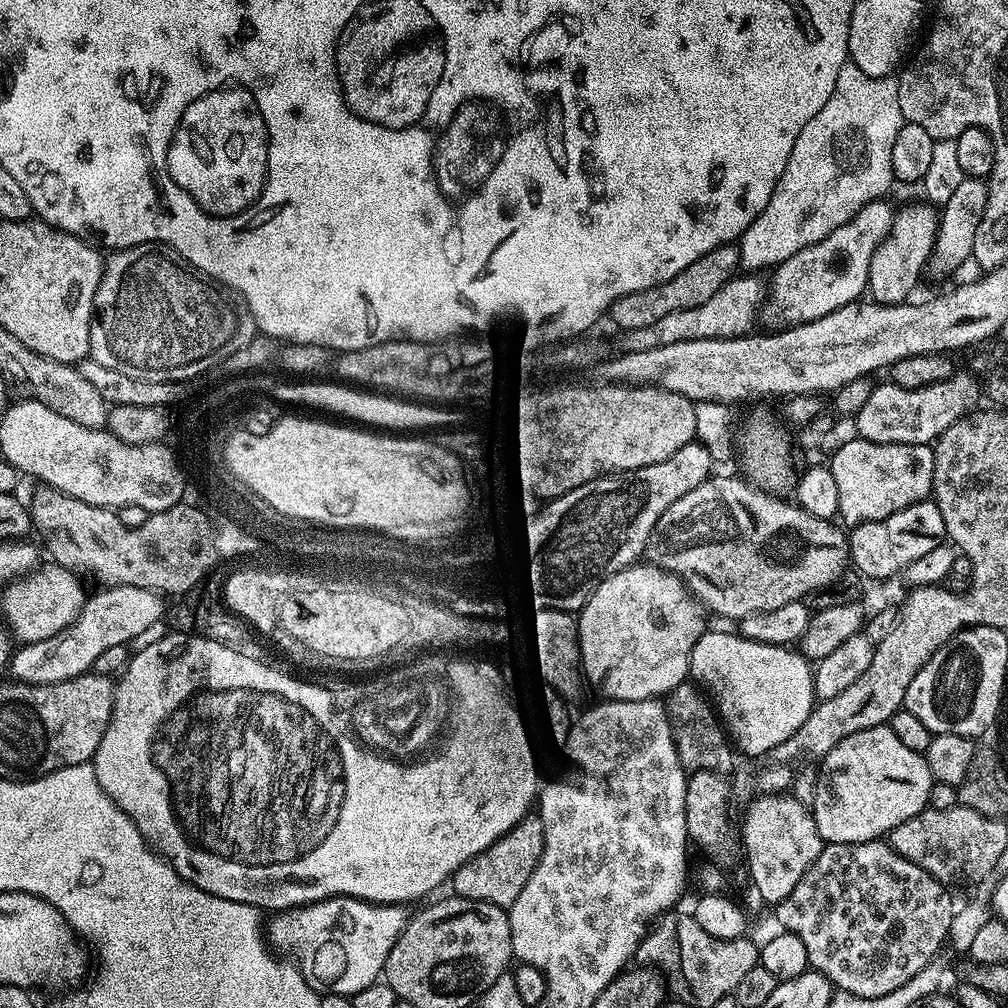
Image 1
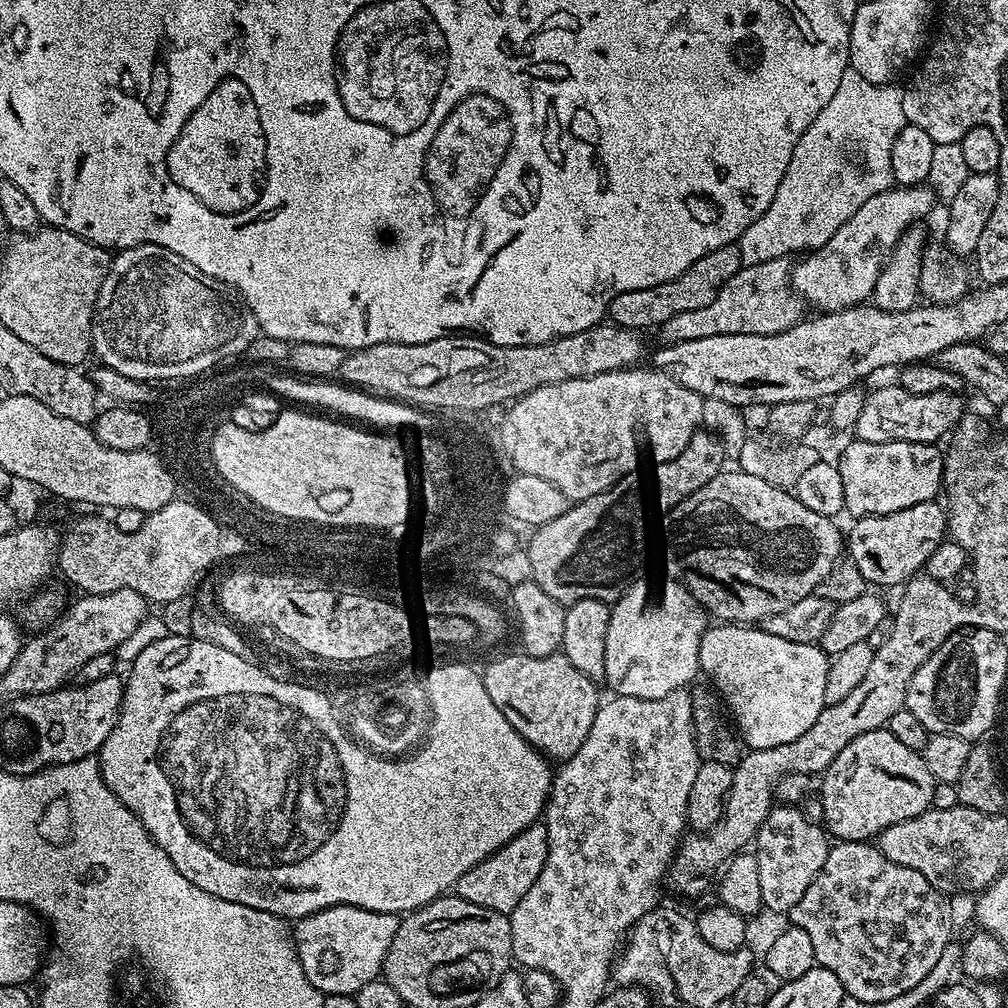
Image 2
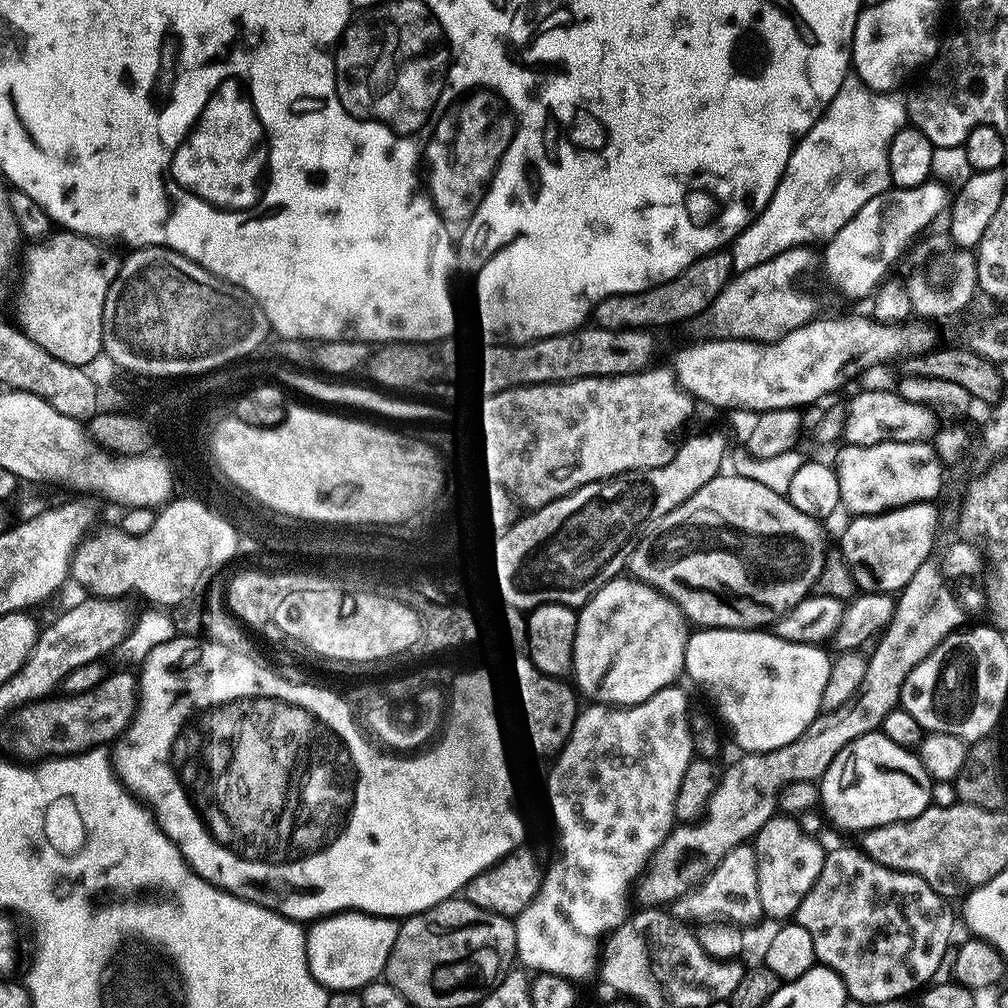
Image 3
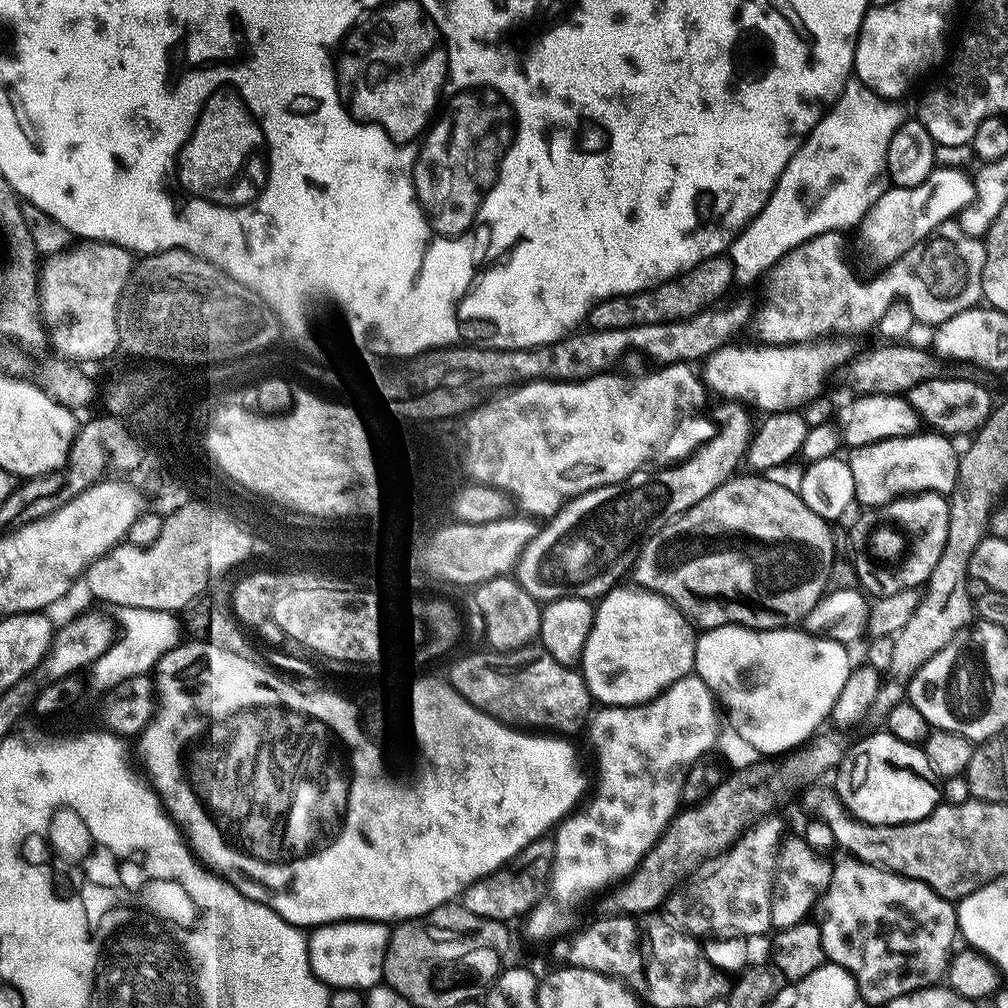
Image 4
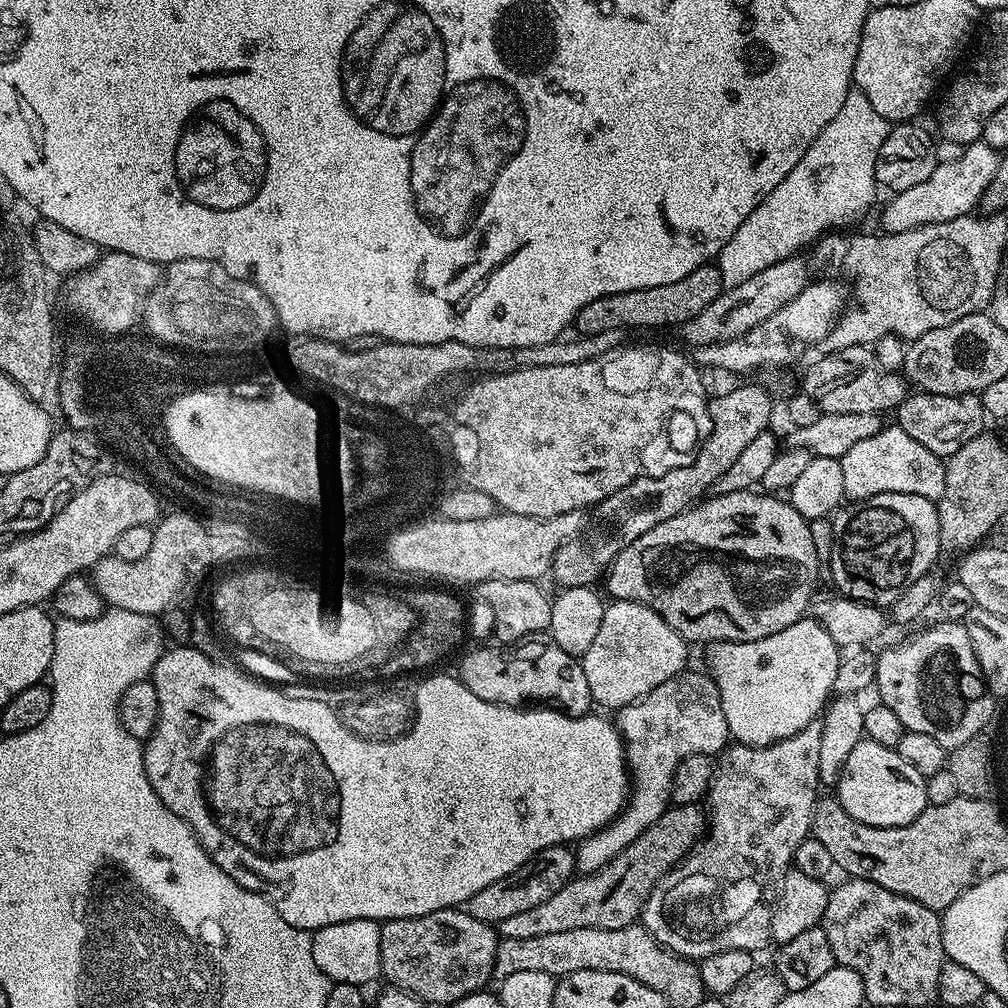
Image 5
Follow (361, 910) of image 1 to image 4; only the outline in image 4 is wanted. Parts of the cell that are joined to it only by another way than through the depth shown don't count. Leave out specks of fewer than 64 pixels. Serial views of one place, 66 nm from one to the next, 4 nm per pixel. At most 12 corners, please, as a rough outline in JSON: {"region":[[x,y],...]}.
{"region":[[387,923],[313,927],[308,957],[329,989],[384,978]]}

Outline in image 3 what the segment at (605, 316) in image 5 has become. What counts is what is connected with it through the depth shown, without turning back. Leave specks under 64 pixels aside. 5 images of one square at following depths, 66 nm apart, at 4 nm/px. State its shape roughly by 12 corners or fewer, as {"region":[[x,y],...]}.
{"region":[[731,251],[678,278],[614,294],[591,314],[615,332],[668,328],[711,309],[733,275]]}

